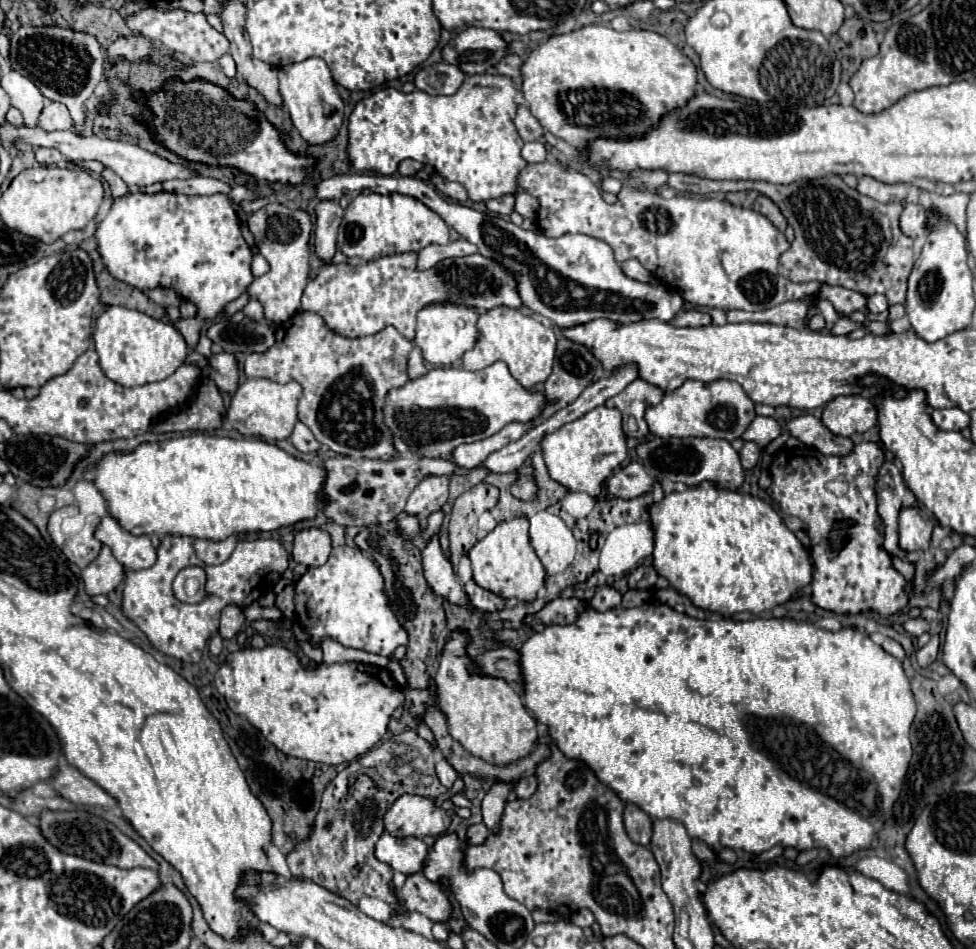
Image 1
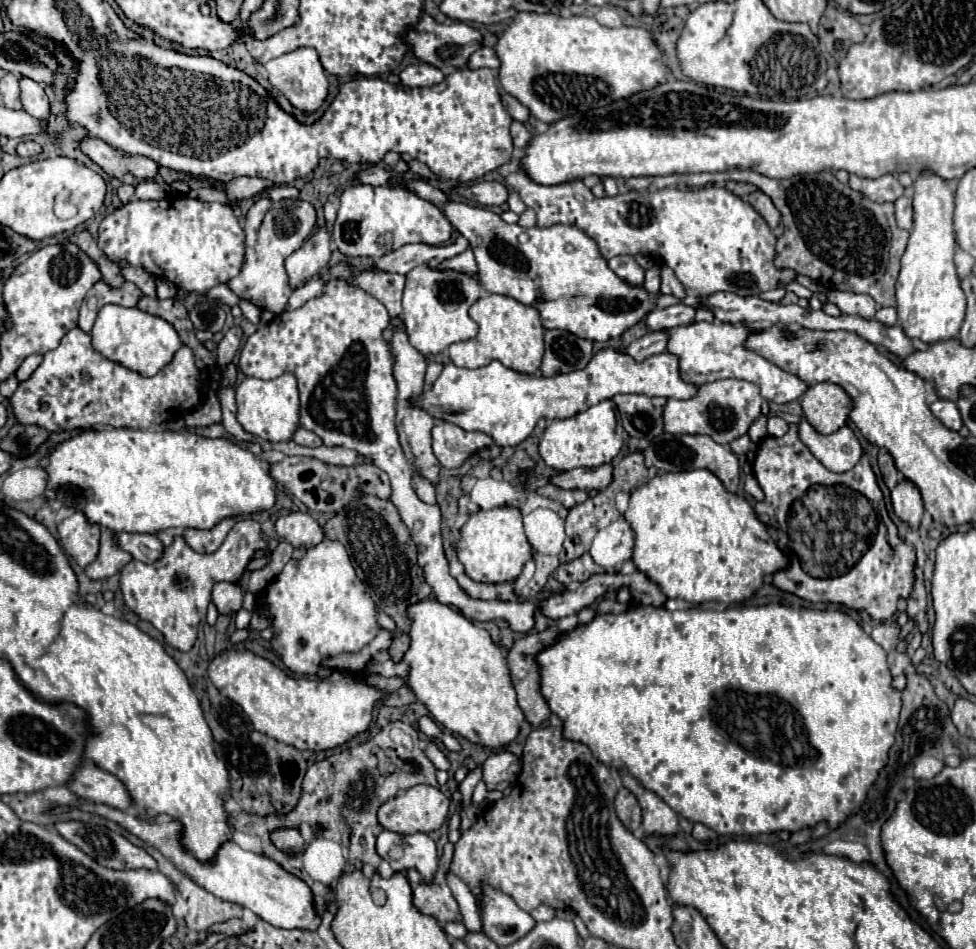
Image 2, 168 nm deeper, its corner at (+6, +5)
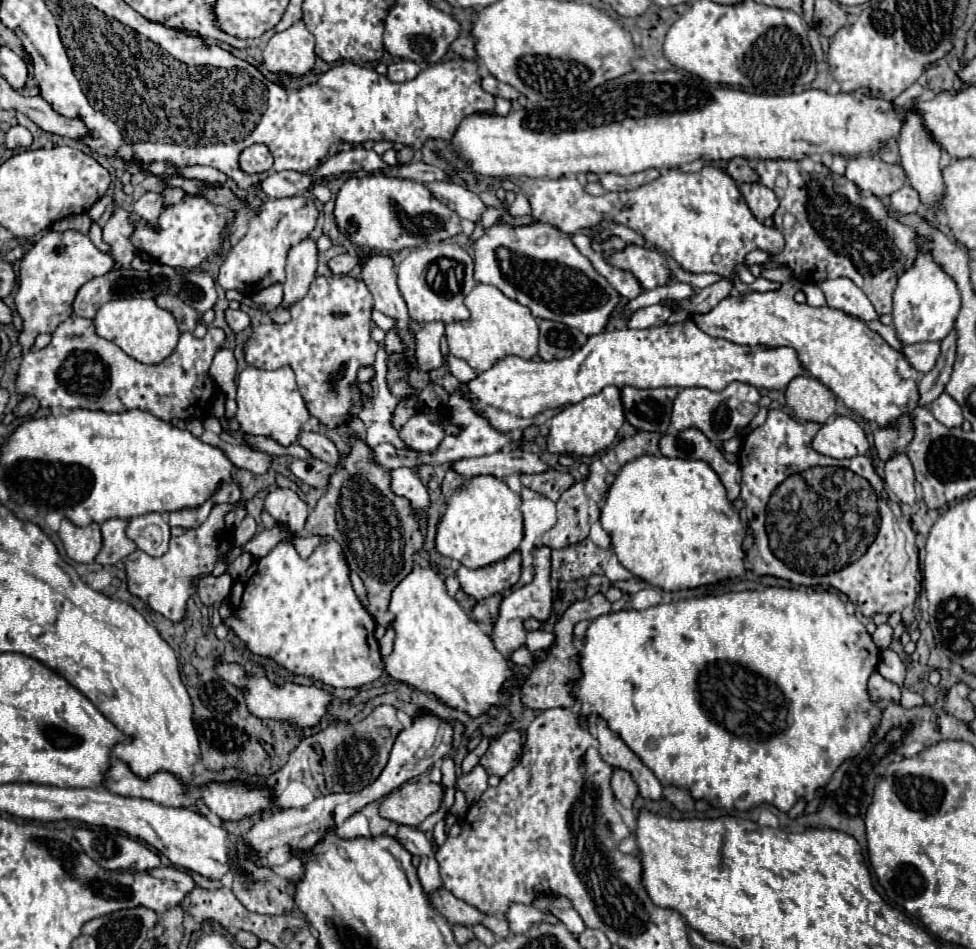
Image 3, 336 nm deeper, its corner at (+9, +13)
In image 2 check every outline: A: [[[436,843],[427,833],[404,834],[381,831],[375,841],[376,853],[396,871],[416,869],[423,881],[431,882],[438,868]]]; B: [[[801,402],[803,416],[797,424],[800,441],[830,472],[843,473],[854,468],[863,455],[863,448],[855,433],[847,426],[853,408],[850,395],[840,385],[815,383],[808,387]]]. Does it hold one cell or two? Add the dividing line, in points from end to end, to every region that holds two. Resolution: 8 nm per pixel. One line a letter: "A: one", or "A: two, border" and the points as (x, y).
A: one
B: two, border (803, 416), (818, 431), (826, 434), (844, 425), (846, 426)

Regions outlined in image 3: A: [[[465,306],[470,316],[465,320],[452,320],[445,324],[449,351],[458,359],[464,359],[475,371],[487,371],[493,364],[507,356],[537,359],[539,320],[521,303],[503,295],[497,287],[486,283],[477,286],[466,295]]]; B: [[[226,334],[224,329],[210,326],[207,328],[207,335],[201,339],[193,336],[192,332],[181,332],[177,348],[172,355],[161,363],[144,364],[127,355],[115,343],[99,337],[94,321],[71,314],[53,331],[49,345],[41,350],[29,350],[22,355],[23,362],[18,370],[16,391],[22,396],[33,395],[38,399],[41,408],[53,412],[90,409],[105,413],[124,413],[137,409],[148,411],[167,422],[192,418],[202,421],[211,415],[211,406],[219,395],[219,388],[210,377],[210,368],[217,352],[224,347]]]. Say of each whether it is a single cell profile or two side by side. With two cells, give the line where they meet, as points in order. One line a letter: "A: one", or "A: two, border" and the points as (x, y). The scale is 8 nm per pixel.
A: one
B: one

